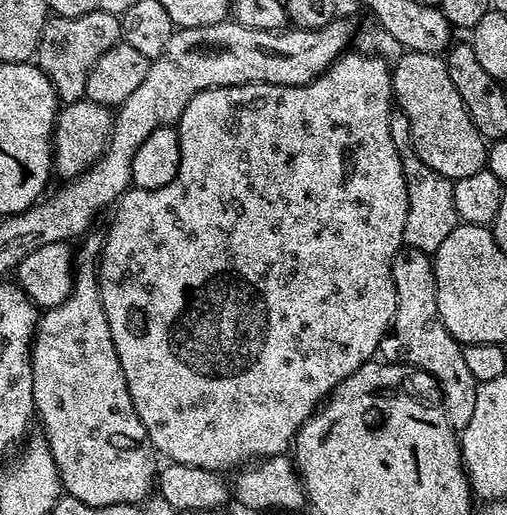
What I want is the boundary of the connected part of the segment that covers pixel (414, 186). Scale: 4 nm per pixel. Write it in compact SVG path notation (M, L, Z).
M398 109L393 110L390 121L390 138L394 140L394 149L398 149L398 157L402 161L406 193L408 194L408 212L406 213L406 229L404 230L404 243L414 249L434 253L446 237L456 228L458 222L454 209L453 180L442 177L418 153L410 137L410 121Z

